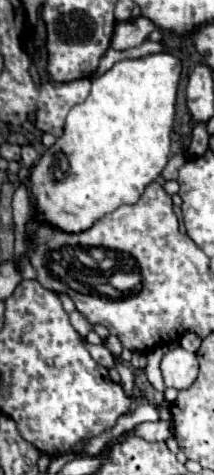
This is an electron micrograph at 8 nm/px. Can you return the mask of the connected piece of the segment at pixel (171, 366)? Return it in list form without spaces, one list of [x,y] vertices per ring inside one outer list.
[[[176,345],[162,357],[160,369],[164,375],[166,387],[188,389],[198,377],[198,359],[182,345]]]

